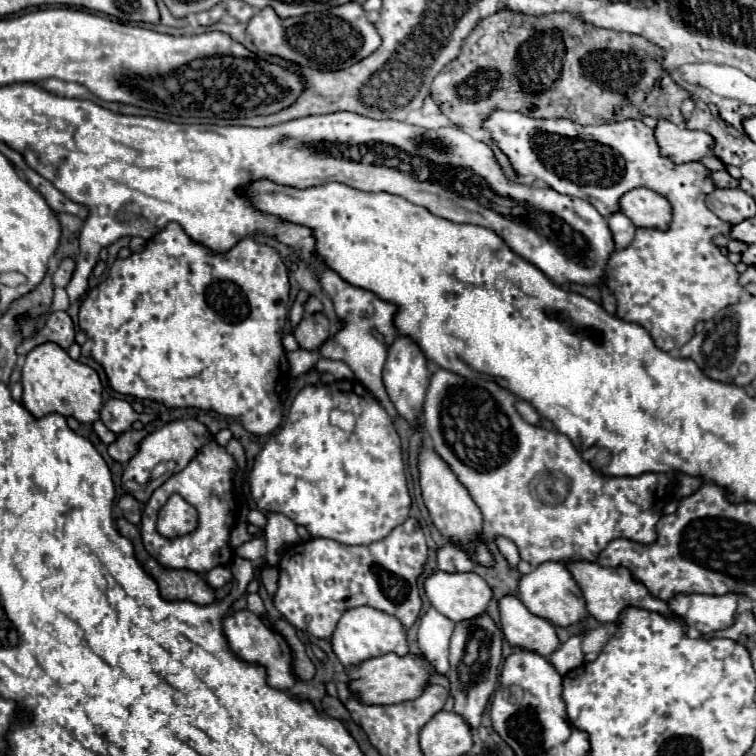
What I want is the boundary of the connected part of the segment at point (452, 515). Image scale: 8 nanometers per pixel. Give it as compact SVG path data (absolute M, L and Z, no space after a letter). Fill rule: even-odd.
M426 444L418 452L418 472L420 472L422 498L424 498L424 504L430 512L434 526L442 532L444 538L454 540L456 544L466 544L468 536L476 536L482 530L482 512L474 504L466 486L462 486L458 476L440 458L440 454L432 446L426 446Z

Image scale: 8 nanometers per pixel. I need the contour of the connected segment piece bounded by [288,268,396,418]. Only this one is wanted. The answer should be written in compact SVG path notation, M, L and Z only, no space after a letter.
M324 268L324 276L322 276L322 288L326 290L326 294L332 298L334 302L334 310L336 316L344 322L340 332L330 336L320 348L316 350L294 350L288 352L288 362L290 362L290 374L292 378L298 378L302 374L314 372L316 364L320 358L328 358L328 360L340 360L344 364L348 364L352 368L352 372L356 374L356 378L374 394L374 398L378 398L378 402L382 402L382 406L388 410L388 414L394 418L396 410L392 406L392 402L386 396L384 384L382 384L382 368L386 362L386 354L388 354L388 344L382 344L380 340L374 338L372 330L380 330L386 336L386 342L392 342L396 336L396 330L392 326L392 316L394 316L394 306L388 302L382 302L380 298L376 298L372 292L366 292L362 288L350 286L348 282L344 282L342 278L338 278L338 274L334 274L332 270Z

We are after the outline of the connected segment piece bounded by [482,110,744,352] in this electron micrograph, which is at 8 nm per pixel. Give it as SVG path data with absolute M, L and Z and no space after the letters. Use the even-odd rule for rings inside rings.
M506 110L490 112L484 118L482 128L490 134L492 142L508 156L518 176L534 176L536 180L544 182L546 186L554 188L560 194L590 200L604 218L620 212L620 198L633 188L650 188L670 198L674 206L672 230L660 232L660 230L638 228L632 244L626 250L614 252L606 266L606 284L610 286L610 290L614 292L618 300L616 316L626 322L638 322L640 326L644 326L660 350L676 352L694 336L696 322L710 320L722 308L740 300L744 292L744 288L738 284L740 274L736 272L734 264L726 256L722 256L720 248L712 244L712 236L726 234L730 230L730 224L714 216L704 204L704 198L714 190L714 184L708 178L710 170L704 168L700 162L674 164L668 158L660 156L652 128L644 126L640 120L620 120L620 122L600 124L600 126L582 126L570 118L544 120L544 118L530 118L530 116L524 116L518 112L506 112ZM652 254L658 256L658 262L654 262L654 266L652 262L648 262L648 256Z

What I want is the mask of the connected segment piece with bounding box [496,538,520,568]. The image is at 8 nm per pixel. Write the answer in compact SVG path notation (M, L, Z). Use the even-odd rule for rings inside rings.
M496 538L496 544L498 544L500 554L508 560L508 564L510 564L512 568L516 568L516 564L520 562L520 556L518 556L516 546L514 546L510 540L506 540L506 538Z

